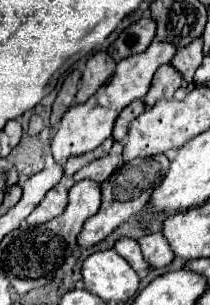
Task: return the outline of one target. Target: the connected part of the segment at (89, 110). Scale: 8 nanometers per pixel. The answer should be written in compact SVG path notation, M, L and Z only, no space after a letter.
M151 42L151 46L147 48L147 52L141 54L133 54L123 58L117 68L115 74L85 102L85 104L77 104L73 106L61 120L59 128L55 130L53 138L51 138L51 150L53 150L53 158L55 162L65 162L71 156L79 156L85 152L95 150L97 146L101 146L113 132L113 124L115 118L119 116L119 112L129 106L133 100L141 100L145 98L149 86L151 86L151 78L155 74L155 70L163 64L171 62L171 56L175 54L175 46L171 44L159 44L159 42Z

